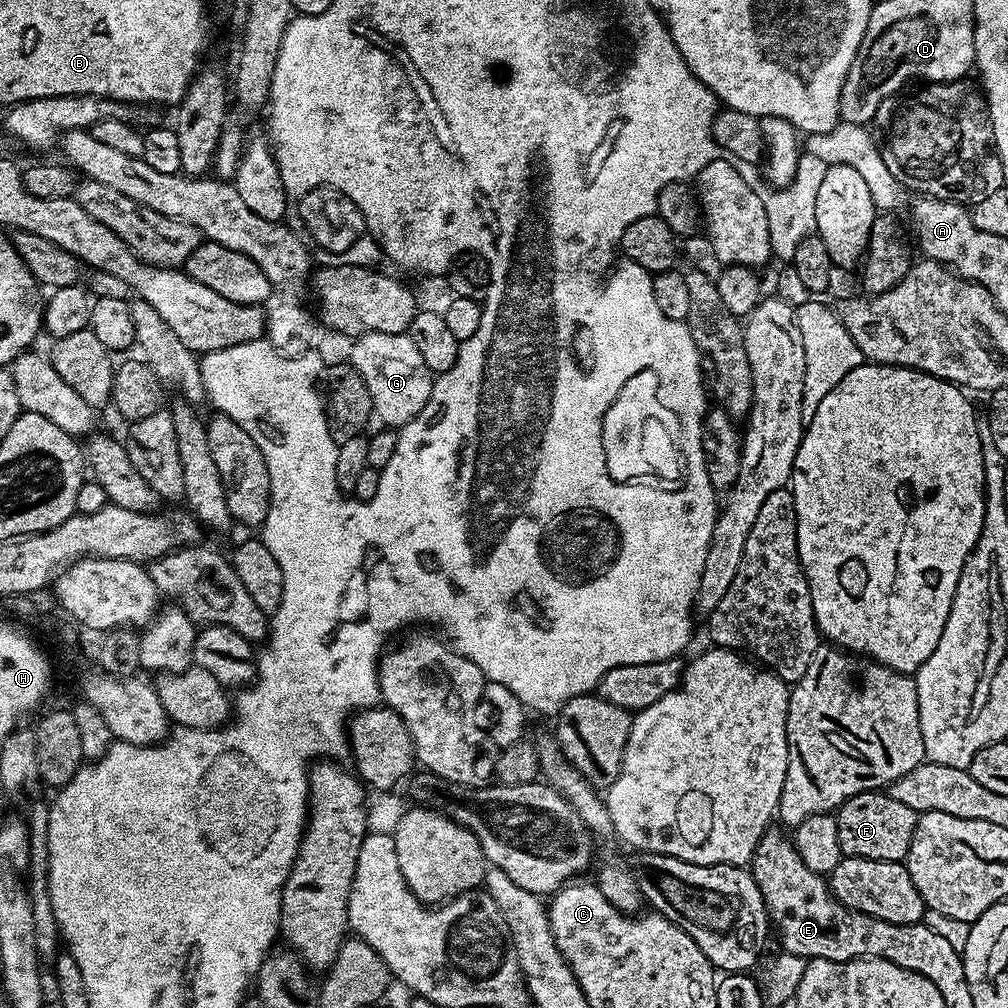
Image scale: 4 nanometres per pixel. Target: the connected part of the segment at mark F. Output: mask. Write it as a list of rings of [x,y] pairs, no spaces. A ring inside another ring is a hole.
[[[887,791],[860,792],[840,805],[835,813],[838,826],[838,846],[844,856],[871,860],[903,861],[914,838],[918,814],[903,802],[894,802]]]

